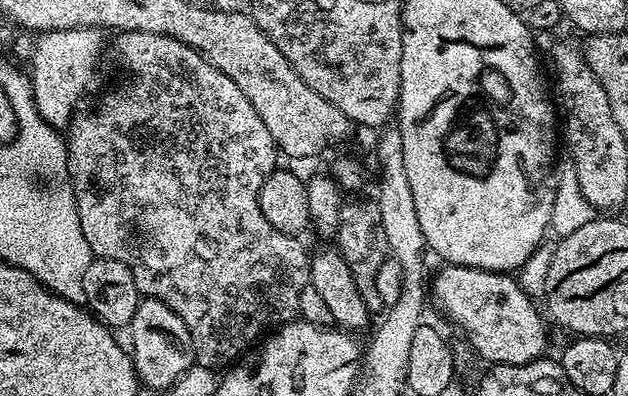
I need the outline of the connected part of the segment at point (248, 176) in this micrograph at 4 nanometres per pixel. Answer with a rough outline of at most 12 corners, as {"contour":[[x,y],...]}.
{"contour":[[169,34],[66,130],[82,236],[201,367],[310,282],[276,141]]}

